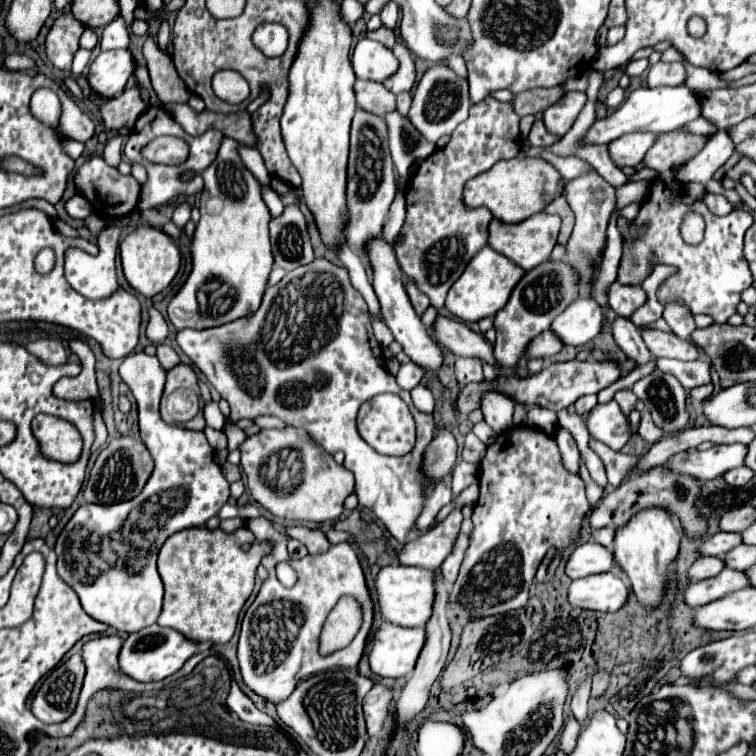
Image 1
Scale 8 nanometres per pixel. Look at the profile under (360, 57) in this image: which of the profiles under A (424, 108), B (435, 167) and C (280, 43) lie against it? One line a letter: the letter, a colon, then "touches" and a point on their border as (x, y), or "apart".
A: apart
B: apart
C: apart

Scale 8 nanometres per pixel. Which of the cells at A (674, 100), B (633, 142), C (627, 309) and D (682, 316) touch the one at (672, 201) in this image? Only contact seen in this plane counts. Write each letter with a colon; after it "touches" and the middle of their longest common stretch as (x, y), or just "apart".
A: touches (669, 130)
B: touches (649, 148)
C: touches (627, 284)
D: touches (682, 305)

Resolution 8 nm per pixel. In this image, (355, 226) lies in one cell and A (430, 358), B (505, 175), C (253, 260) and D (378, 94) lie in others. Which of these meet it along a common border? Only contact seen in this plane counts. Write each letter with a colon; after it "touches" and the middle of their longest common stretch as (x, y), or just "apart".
A: touches (366, 243)
B: apart
C: apart
D: touches (369, 111)

